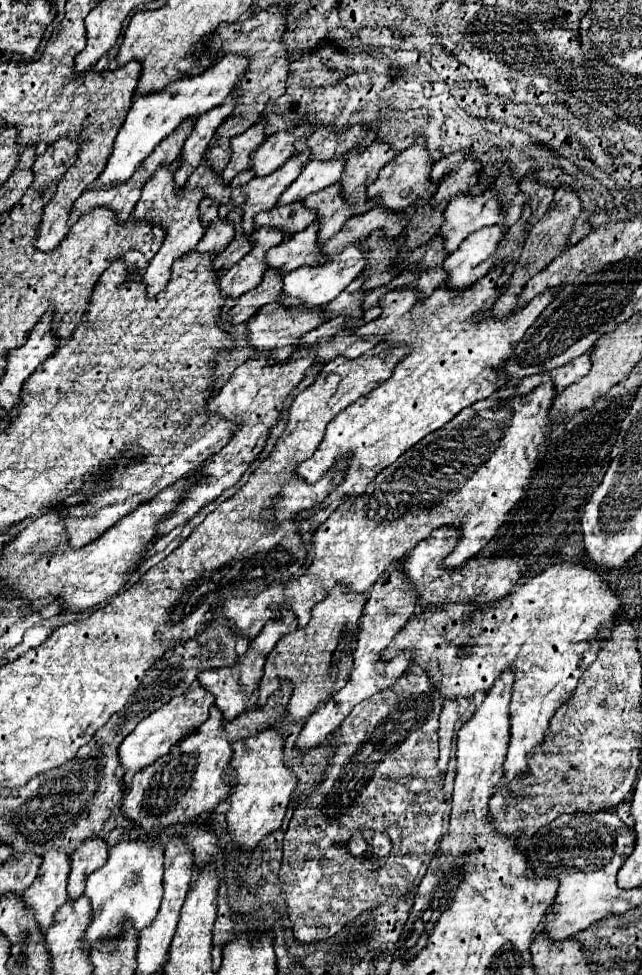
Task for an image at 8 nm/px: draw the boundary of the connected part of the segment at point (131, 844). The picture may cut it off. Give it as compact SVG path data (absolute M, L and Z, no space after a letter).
M123 841L123 843L113 845L109 849L109 861L101 869L93 871L87 877L85 895L91 899L91 907L93 907L93 921L85 933L85 945L87 947L91 947L101 937L117 937L123 931L123 925L127 921L131 921L131 925L137 931L149 927L153 917L159 911L161 897L163 897L163 847L143 843L143 841Z

